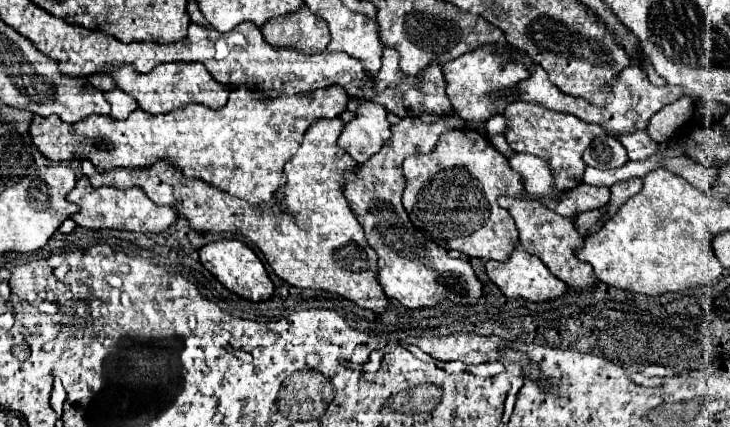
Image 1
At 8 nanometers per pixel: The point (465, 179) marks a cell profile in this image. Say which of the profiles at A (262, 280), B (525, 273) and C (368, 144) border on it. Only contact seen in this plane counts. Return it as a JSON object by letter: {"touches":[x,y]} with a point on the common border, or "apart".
{"A":"apart","B":{"touches":[505,260]},"C":"apart"}

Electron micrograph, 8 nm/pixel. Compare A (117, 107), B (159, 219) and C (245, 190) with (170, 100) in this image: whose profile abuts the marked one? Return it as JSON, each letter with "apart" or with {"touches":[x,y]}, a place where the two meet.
{"A":{"touches":[129,95]},"B":"apart","C":{"touches":[185,106]}}

